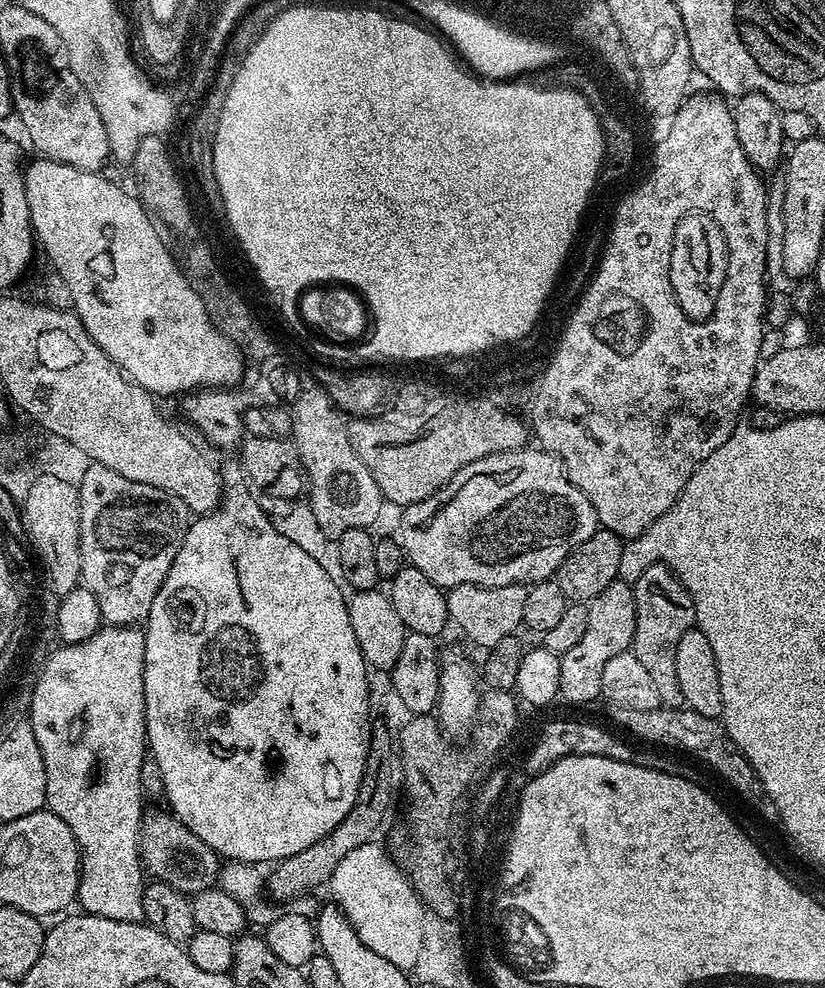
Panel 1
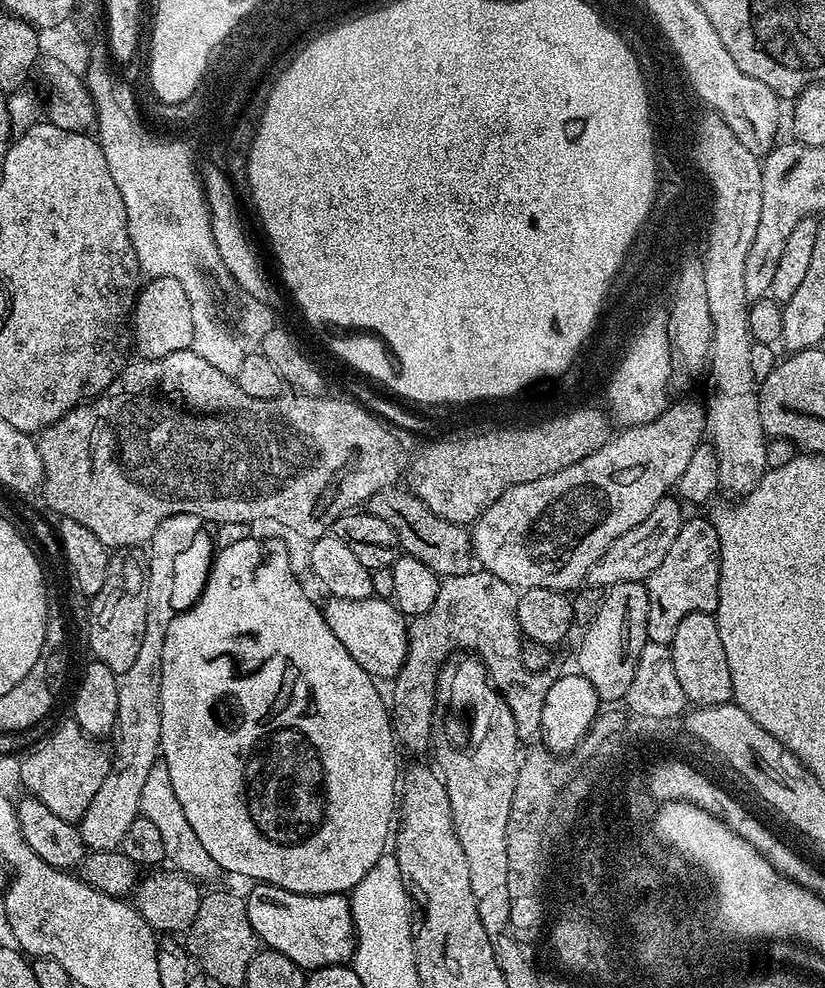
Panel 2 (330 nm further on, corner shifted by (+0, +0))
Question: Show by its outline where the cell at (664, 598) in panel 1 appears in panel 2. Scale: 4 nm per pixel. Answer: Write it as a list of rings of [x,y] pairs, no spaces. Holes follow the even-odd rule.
[[[700,516],[685,519],[678,530],[670,550],[658,568],[646,579],[648,586],[648,613],[646,630],[648,639],[659,644],[671,645],[674,630],[686,614],[695,612],[715,613],[718,606],[718,582],[720,581],[720,543],[718,530],[714,530],[711,519]]]

